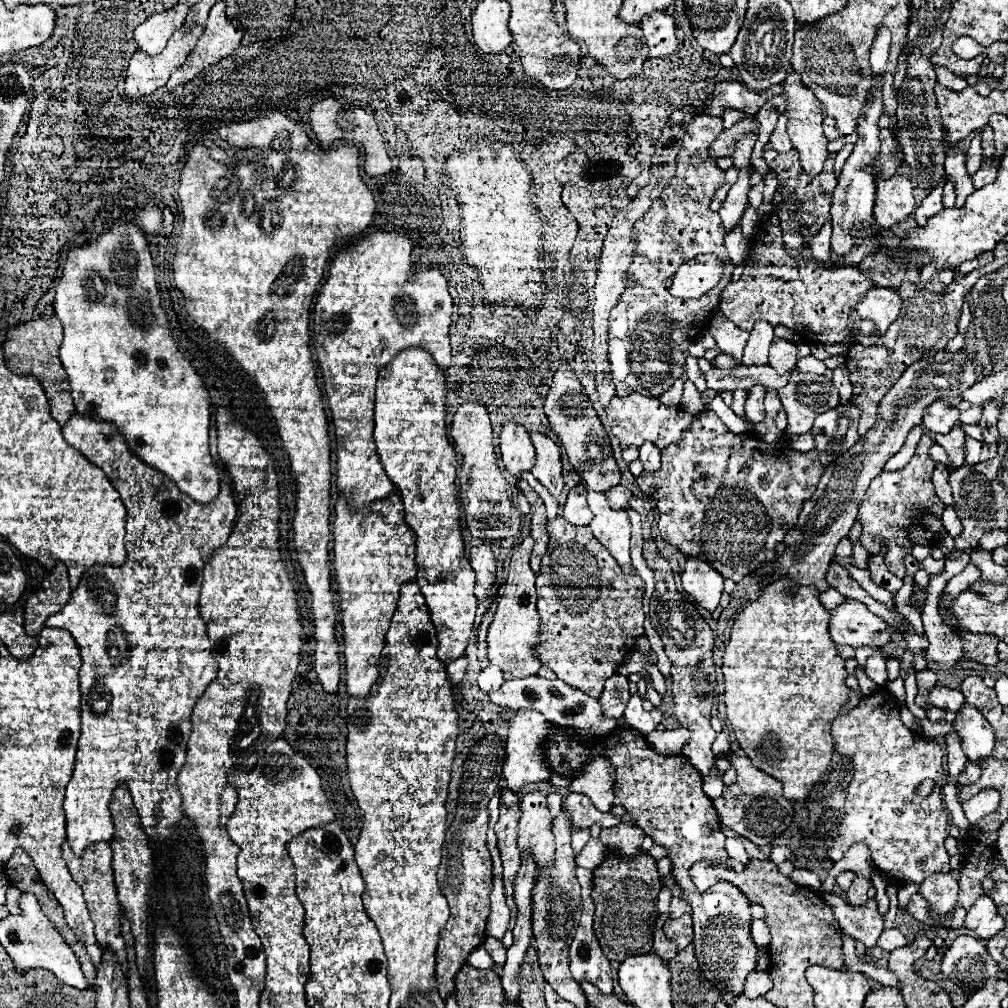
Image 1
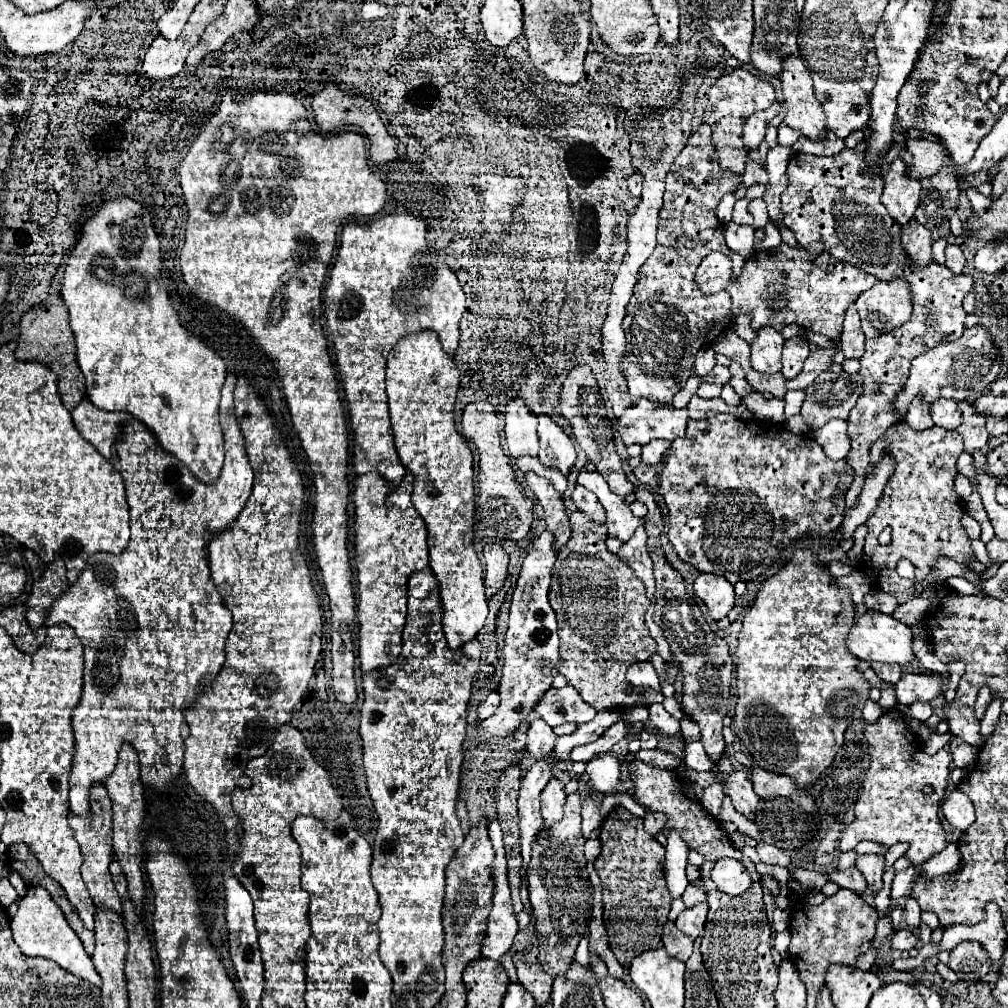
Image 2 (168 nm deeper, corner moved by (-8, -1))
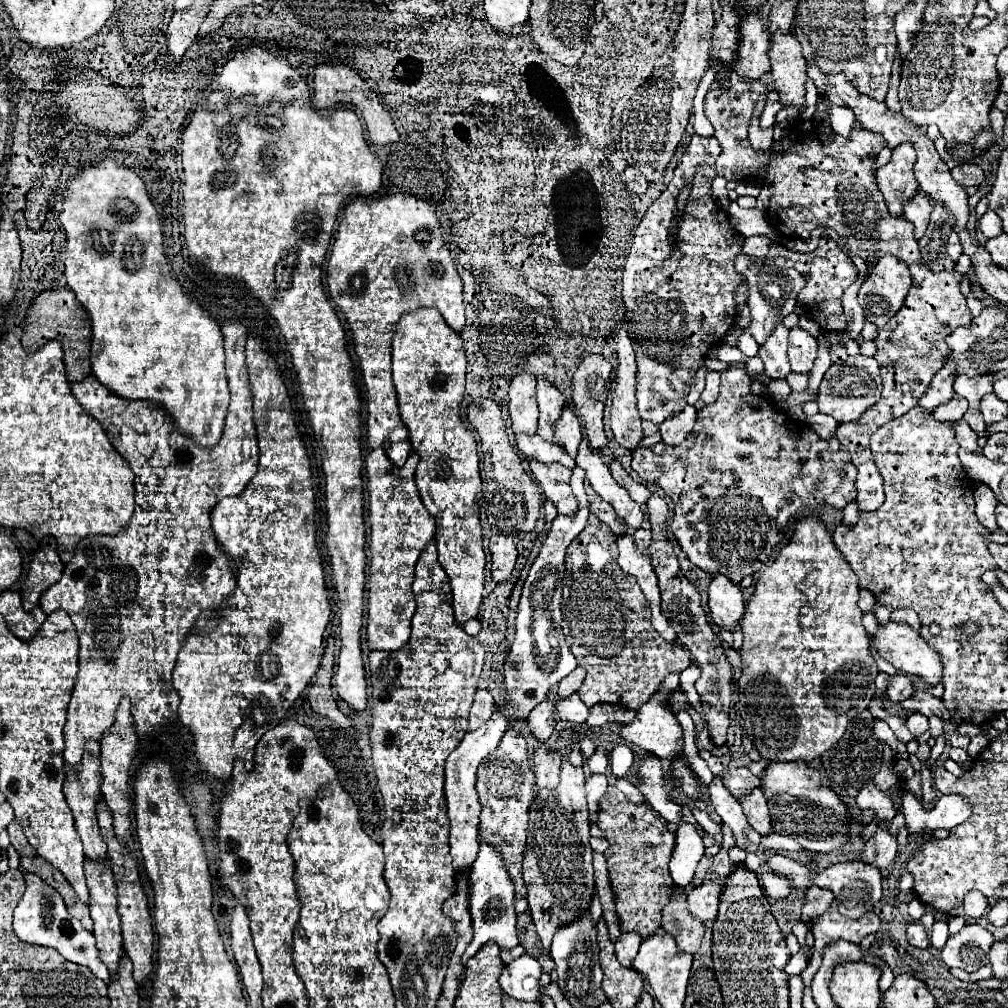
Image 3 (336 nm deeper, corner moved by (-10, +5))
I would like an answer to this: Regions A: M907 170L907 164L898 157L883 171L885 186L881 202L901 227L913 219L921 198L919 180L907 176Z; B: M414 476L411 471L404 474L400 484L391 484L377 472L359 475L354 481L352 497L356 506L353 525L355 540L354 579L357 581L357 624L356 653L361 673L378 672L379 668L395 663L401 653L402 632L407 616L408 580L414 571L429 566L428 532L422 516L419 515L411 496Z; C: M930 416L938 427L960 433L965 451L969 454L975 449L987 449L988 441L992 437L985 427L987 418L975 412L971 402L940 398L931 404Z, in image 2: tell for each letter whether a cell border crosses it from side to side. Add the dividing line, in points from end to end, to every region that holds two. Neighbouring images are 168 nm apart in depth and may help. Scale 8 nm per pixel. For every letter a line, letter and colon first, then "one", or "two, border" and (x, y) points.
A: one
B: one
C: two, border (958, 402), (962, 419), (955, 430)

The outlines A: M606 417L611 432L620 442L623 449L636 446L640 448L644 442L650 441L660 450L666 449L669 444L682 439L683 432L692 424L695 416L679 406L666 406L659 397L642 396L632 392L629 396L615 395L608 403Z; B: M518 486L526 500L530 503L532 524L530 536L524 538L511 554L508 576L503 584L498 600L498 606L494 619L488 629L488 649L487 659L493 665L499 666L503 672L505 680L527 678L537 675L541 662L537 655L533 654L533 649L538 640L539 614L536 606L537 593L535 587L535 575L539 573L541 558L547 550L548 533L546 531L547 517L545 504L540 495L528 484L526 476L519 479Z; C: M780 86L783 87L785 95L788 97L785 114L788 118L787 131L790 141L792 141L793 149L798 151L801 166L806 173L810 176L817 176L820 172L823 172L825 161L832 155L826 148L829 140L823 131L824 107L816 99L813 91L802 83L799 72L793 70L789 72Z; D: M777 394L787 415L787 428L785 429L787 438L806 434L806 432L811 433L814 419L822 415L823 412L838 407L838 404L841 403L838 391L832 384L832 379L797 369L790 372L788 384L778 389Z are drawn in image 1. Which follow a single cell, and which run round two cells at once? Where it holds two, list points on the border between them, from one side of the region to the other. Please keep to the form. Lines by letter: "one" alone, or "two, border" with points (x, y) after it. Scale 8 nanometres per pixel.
A: one
B: two, border (531, 536), (533, 546), (528, 563), (535, 574)
C: one
D: one

